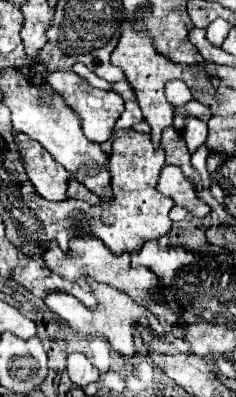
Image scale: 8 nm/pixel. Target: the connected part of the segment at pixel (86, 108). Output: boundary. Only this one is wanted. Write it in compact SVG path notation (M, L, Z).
M71 69L53 71L45 79L47 79L49 87L53 87L57 93L61 93L65 97L67 105L81 117L81 125L83 125L83 131L85 131L85 137L87 139L91 139L95 143L103 143L103 141L111 139L115 121L123 113L123 97L119 97L113 91L101 91L101 89L91 87L83 77L75 75Z

